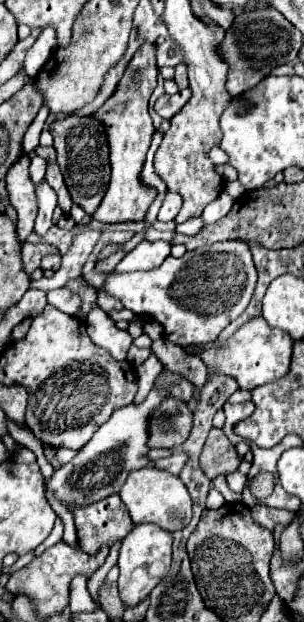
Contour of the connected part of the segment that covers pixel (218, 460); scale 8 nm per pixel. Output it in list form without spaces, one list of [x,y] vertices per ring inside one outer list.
[[[212,429],[202,455],[200,455],[200,467],[206,473],[206,477],[212,481],[218,475],[228,475],[234,473],[240,465],[240,457],[234,449],[234,445],[228,441],[228,437],[224,433],[220,433],[220,429]]]

